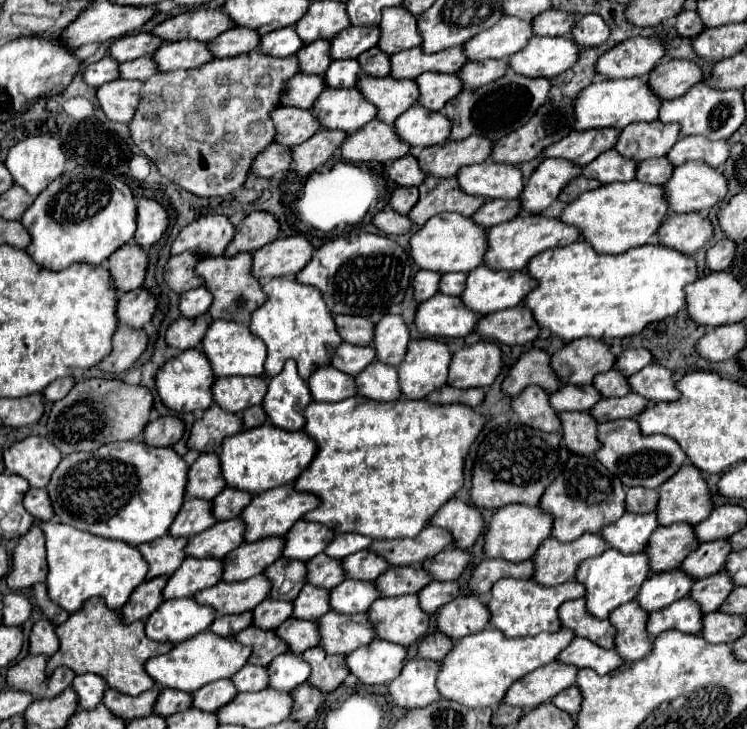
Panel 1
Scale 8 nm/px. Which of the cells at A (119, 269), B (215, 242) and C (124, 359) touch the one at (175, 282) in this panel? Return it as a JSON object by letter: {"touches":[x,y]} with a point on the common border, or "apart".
{"A":"apart","B":{"touches":[187,250]},"C":"apart"}

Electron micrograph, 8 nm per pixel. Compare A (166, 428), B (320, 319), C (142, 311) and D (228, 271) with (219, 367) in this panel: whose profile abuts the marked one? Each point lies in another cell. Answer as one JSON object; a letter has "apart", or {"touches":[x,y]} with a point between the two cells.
{"A":"apart","B":{"touches":[265,347]},"C":"apart","D":{"touches":[232,321]}}

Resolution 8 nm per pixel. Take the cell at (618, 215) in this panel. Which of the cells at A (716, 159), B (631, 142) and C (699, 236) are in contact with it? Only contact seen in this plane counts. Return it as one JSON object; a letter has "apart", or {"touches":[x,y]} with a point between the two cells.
{"A":"apart","B":"apart","C":{"touches":[661,225]}}

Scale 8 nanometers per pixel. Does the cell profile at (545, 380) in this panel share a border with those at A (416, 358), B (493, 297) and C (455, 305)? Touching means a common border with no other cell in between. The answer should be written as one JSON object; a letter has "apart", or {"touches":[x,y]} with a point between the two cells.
{"A":"apart","B":"apart","C":"apart"}

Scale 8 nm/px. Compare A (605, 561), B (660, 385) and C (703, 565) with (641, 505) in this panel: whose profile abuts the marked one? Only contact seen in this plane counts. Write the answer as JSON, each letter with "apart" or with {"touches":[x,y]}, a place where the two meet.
{"A":"apart","B":"apart","C":"apart"}

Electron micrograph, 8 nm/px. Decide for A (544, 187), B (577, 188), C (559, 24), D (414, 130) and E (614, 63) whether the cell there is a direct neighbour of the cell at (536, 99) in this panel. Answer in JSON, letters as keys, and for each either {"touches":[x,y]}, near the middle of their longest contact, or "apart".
{"A":"apart","B":"apart","C":"apart","D":{"touches":[450,121]},"E":"apart"}

